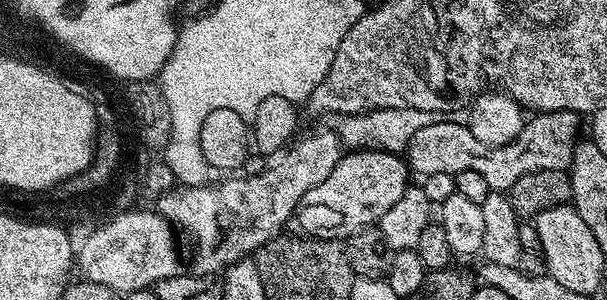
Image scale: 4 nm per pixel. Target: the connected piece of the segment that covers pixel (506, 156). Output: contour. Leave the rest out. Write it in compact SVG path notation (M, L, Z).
M544 111L535 113L524 122L521 133L509 145L494 147L485 145L473 137L470 126L459 123L438 123L432 121L419 129L409 141L405 158L407 166L419 177L433 173L447 173L455 176L465 169L473 169L473 173L481 173L485 181L489 181L492 192L507 193L511 186L525 173L537 173L541 169L557 169L567 171L571 165L571 154L575 144L580 142L579 122L581 116L577 111Z

